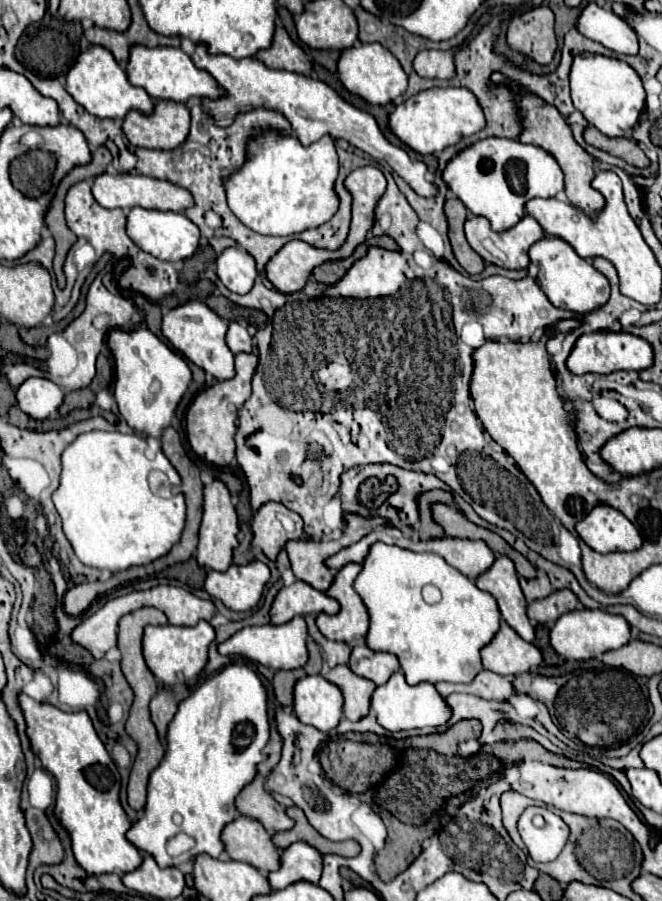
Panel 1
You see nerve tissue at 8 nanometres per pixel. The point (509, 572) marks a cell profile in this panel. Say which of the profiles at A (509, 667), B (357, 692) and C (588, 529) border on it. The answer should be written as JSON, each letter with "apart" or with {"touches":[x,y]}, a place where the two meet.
{"A":{"touches":[516,631]},"B":"apart","C":"apart"}

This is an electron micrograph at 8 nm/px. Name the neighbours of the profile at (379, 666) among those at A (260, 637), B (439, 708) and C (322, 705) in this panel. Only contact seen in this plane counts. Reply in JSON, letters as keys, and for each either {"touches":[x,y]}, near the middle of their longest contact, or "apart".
{"A":"apart","B":{"touches":[388,678]},"C":"apart"}

